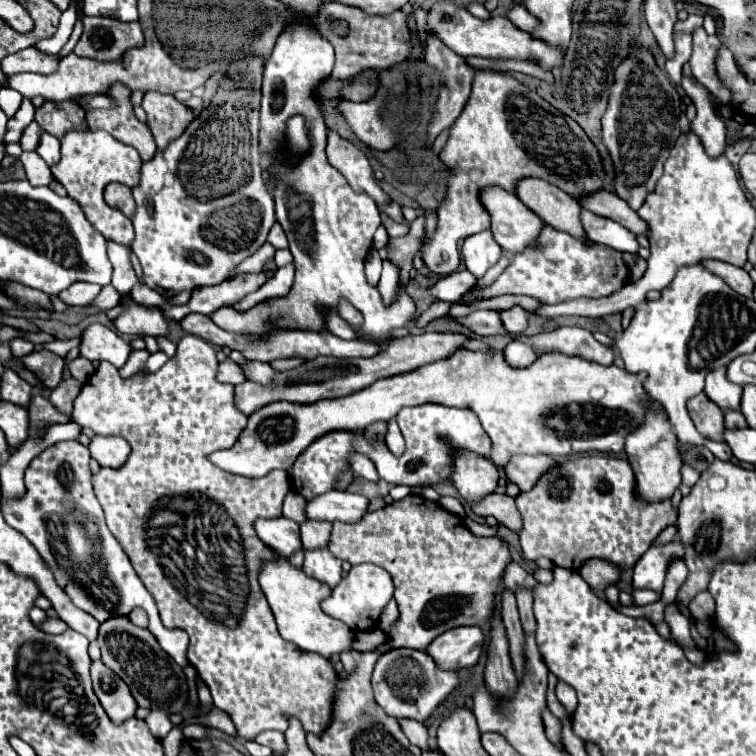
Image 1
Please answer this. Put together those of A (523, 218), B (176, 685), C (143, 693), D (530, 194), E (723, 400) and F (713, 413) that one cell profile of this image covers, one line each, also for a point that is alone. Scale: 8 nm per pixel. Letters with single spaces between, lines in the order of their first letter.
A
B C
D
E
F

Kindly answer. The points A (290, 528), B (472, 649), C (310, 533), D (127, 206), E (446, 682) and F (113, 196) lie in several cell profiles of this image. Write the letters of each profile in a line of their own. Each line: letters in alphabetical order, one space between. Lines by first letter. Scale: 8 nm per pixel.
A
B
C
D F
E

